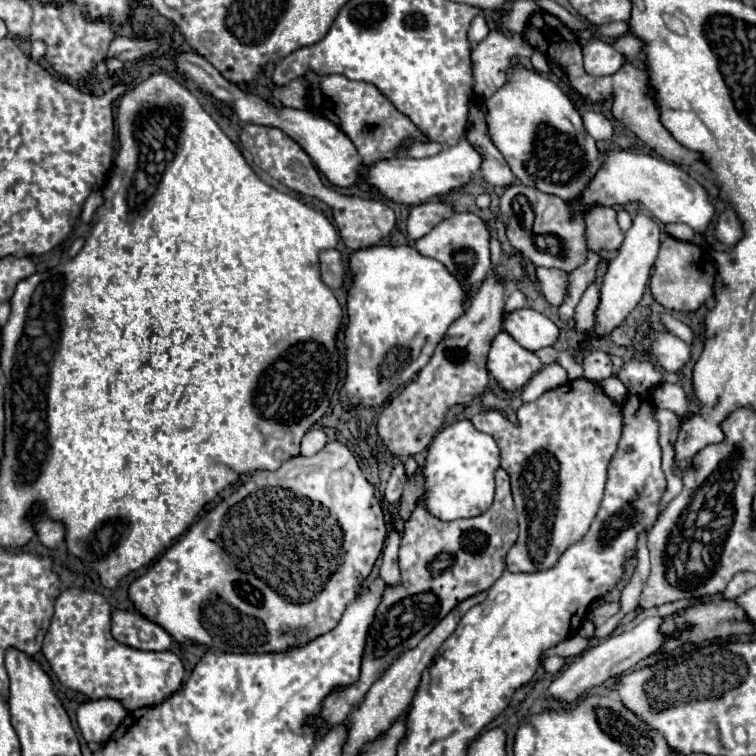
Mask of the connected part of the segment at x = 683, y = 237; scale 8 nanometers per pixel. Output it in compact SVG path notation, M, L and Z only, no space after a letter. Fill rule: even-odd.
M684 223L667 224L665 229L669 235L681 241L689 241L694 237L694 231Z

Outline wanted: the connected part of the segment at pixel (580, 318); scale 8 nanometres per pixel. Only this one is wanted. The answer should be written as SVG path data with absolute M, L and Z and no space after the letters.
M592 282L586 292L582 294L576 312L574 312L574 328L576 330L590 330L594 326L594 310L598 306L598 282Z

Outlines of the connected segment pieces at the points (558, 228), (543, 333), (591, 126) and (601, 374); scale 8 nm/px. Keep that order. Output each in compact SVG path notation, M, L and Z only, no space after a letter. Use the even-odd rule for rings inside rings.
M514 182L512 186L506 186L504 194L500 196L500 216L506 224L506 236L510 244L534 266L570 272L586 260L588 248L584 242L584 214L576 216L572 224L568 202L562 198Z
M532 308L502 312L502 328L530 352L552 346L560 334L558 326L550 318Z
M587 110L582 113L584 128L594 140L608 140L612 136L612 122L600 112Z
M592 350L588 352L588 356L584 358L584 378L586 380L594 380L594 382L600 382L608 376L612 376L612 362L610 362L610 356L606 352L600 352L600 350Z

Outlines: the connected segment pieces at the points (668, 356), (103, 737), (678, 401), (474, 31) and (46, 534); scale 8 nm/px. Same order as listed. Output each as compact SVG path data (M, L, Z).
M652 334L652 358L668 372L680 370L690 360L690 348L674 334Z
M112 698L86 700L78 706L78 726L86 742L106 742L126 714L128 710L120 702L112 702Z
M660 384L652 390L652 404L654 408L666 408L676 414L688 414L692 408L690 400L686 398L684 390L678 384Z
M480 14L480 16L476 16L476 18L472 20L472 24L470 24L470 30L468 30L468 42L470 42L472 46L476 46L478 42L482 42L482 40L488 36L488 32L490 32L488 22L486 22L486 18Z
M38 518L36 520L36 532L40 542L46 548L56 548L64 542L64 526L60 522L54 522L50 518Z

